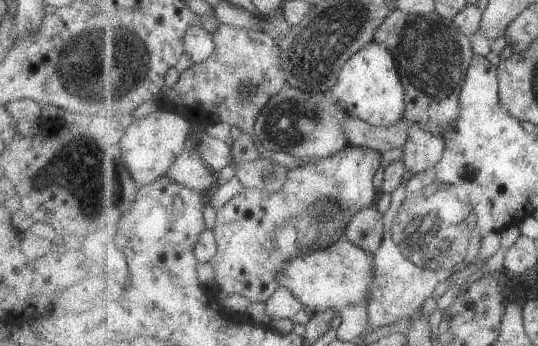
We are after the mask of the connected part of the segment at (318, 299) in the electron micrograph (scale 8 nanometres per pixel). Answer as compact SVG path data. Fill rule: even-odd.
M339 240L333 245L322 250L315 250L311 254L301 254L289 260L284 268L276 275L277 283L280 286L289 288L304 303L306 309L311 314L326 309L335 308L341 311L349 304L367 304L370 283L374 278L374 255L367 253L364 249L357 247L347 240Z

